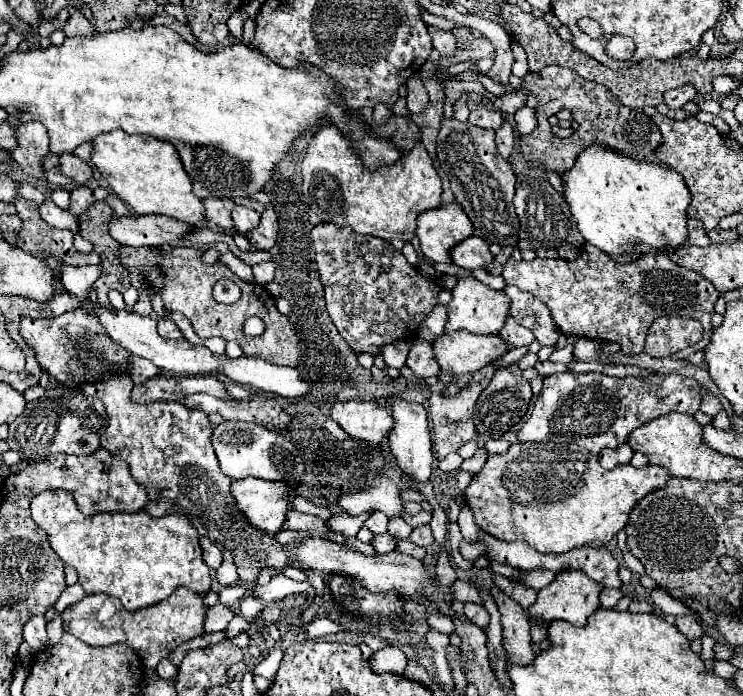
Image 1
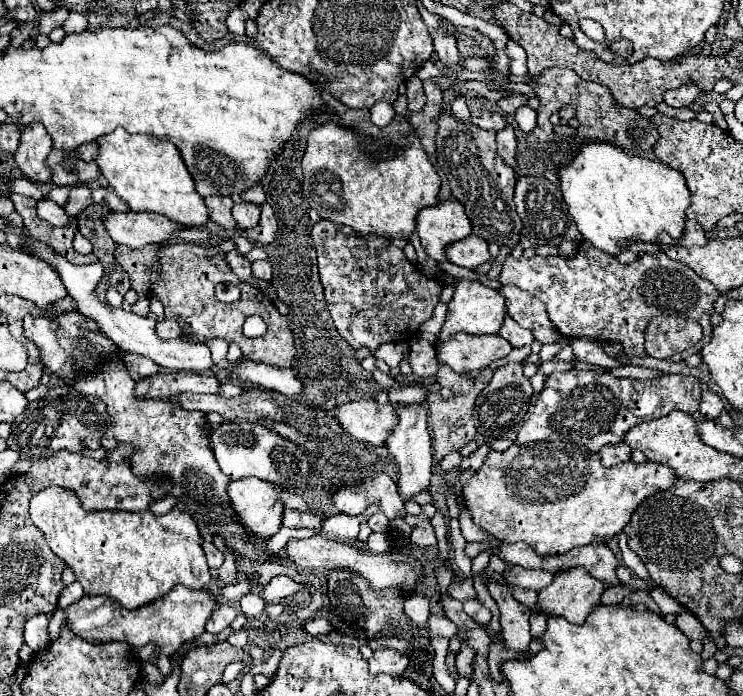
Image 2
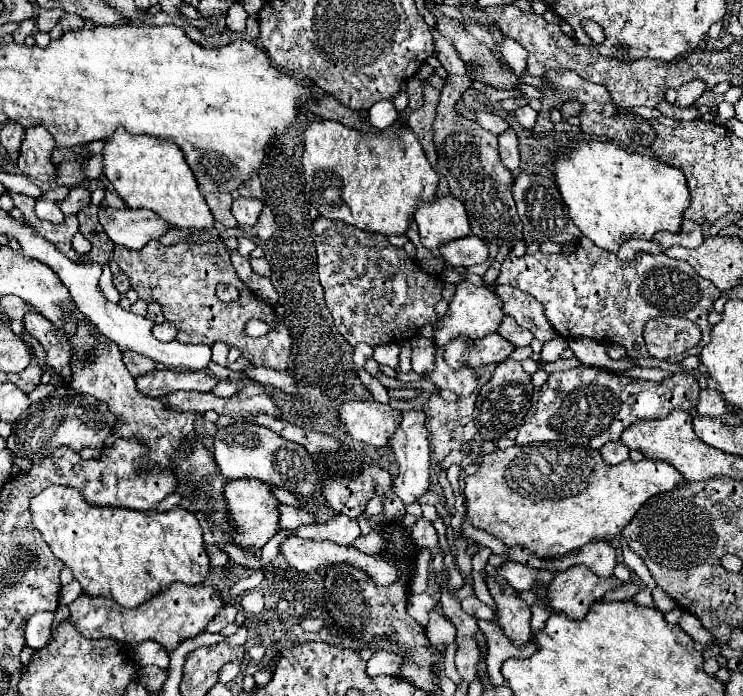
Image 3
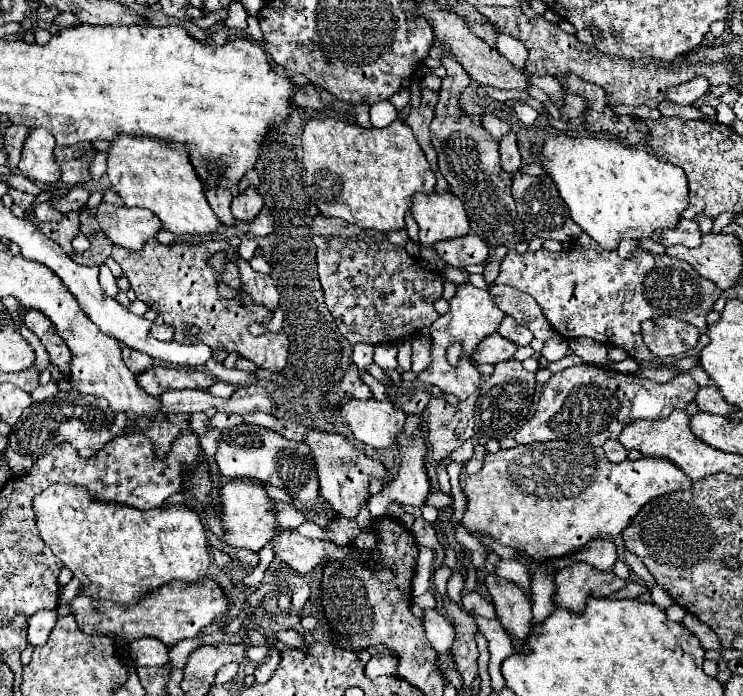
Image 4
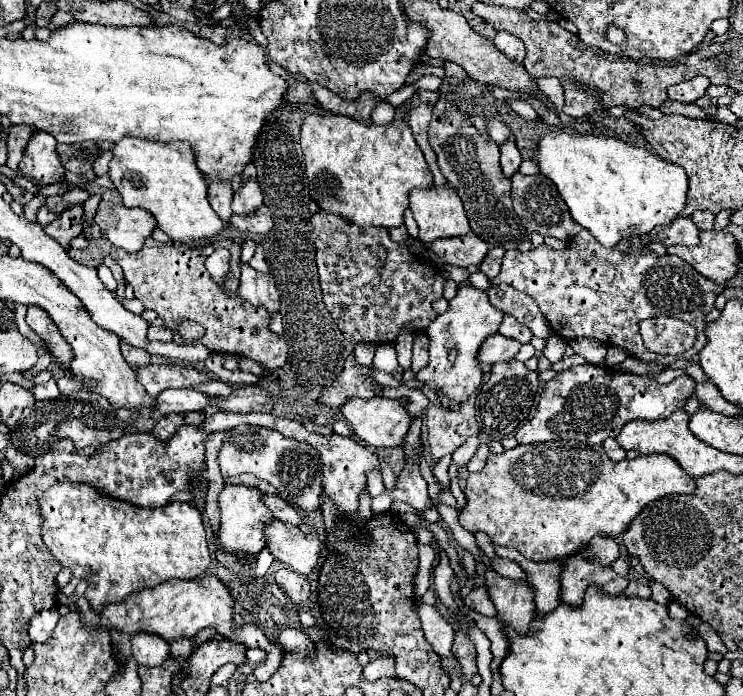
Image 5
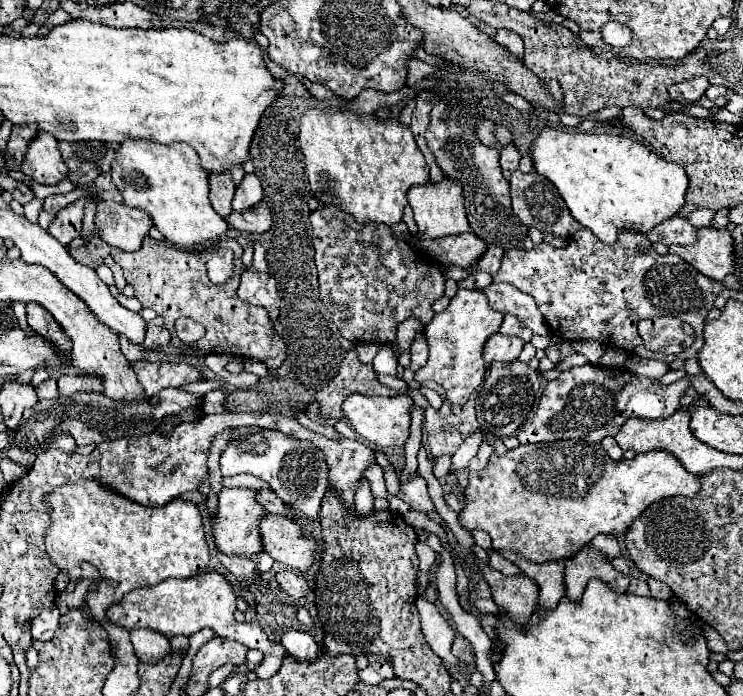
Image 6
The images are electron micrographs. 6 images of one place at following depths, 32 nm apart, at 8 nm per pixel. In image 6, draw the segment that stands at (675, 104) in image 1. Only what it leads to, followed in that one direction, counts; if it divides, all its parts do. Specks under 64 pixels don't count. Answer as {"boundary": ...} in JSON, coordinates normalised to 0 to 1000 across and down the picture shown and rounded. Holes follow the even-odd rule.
{"boundary":[[[939,109],[931,115],[915,118],[915,121],[904,121],[904,126],[899,126],[899,135],[904,144],[913,144],[913,147],[937,147],[939,141],[948,138],[953,124],[956,124],[956,118],[945,109]]]}

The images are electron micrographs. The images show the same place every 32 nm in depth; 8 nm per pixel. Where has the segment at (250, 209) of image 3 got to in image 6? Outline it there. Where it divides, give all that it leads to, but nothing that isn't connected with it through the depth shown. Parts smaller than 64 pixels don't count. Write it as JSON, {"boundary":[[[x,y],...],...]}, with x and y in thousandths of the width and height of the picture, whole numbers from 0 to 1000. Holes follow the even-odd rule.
{"boundary":[[[336,247],[336,250],[331,250],[331,253],[326,256],[326,261],[320,264],[318,279],[315,279],[312,299],[323,305],[323,302],[331,302],[331,299],[345,296],[350,287],[353,287],[353,264],[350,264],[350,259]]]}

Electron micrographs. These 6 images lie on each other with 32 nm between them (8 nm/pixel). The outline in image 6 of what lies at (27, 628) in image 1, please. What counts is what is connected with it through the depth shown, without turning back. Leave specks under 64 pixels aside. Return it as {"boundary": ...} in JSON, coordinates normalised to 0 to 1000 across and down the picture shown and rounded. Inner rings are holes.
{"boundary":[[[75,871],[62,874],[43,891],[43,917],[48,920],[70,920],[75,902],[81,899],[81,876]]]}

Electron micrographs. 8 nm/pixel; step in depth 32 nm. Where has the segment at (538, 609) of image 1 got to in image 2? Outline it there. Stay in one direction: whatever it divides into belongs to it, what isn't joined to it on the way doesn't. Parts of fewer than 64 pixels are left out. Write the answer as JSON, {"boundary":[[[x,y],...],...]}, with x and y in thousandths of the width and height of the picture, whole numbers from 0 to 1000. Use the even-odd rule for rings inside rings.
{"boundary":[[[767,816],[751,822],[746,836],[727,848],[721,871],[740,885],[759,885],[764,894],[783,897],[816,845],[821,839],[799,830],[789,816]]]}

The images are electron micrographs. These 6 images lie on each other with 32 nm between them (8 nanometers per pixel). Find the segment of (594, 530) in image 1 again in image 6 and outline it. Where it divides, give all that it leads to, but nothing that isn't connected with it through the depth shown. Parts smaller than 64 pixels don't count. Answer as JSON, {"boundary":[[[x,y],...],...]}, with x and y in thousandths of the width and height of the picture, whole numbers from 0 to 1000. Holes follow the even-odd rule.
{"boundary":[[[748,632],[748,635],[738,635],[738,638],[703,638],[694,647],[684,647],[678,655],[662,652],[654,672],[649,678],[633,678],[633,693],[624,704],[627,710],[627,727],[619,739],[619,753],[627,761],[638,761],[646,759],[651,764],[659,767],[662,773],[662,787],[665,790],[689,790],[697,793],[700,799],[705,799],[708,805],[716,807],[738,807],[738,805],[759,805],[759,802],[770,802],[786,782],[791,782],[802,767],[813,764],[813,767],[840,767],[851,747],[856,747],[856,741],[861,741],[867,736],[867,730],[872,730],[875,724],[891,718],[891,716],[902,716],[902,713],[939,713],[942,707],[942,687],[931,684],[929,678],[923,678],[923,672],[915,667],[915,661],[910,661],[910,655],[904,655],[902,649],[894,647],[880,647],[880,649],[867,649],[867,652],[856,652],[856,658],[851,661],[824,661],[816,647],[810,644],[810,638],[791,638],[791,635],[767,635],[767,632]]]}

